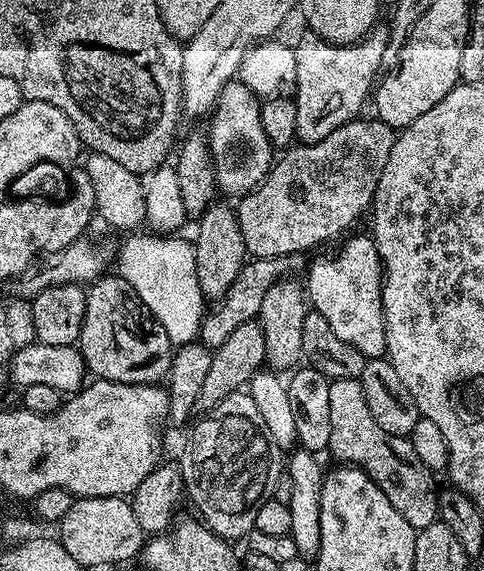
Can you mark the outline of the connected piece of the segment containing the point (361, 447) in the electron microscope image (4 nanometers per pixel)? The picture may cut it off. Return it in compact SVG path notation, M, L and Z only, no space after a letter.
M339 378L330 380L331 395L331 442L327 449L337 462L345 466L356 466L363 469L387 494L387 502L407 518L407 522L420 530L438 523L437 497L438 485L433 485L434 473L429 471L415 454L409 439L395 434L387 434L367 410L367 398L363 398L363 386L360 380Z

